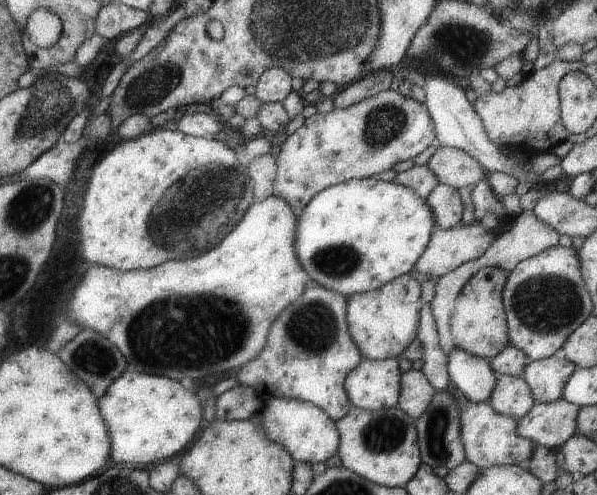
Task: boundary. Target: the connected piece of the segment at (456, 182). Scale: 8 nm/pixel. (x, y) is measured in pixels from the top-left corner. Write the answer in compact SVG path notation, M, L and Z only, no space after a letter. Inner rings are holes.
M439 146L427 160L426 166L441 184L447 184L456 190L468 185L475 186L487 175L487 171L474 157L451 146Z

